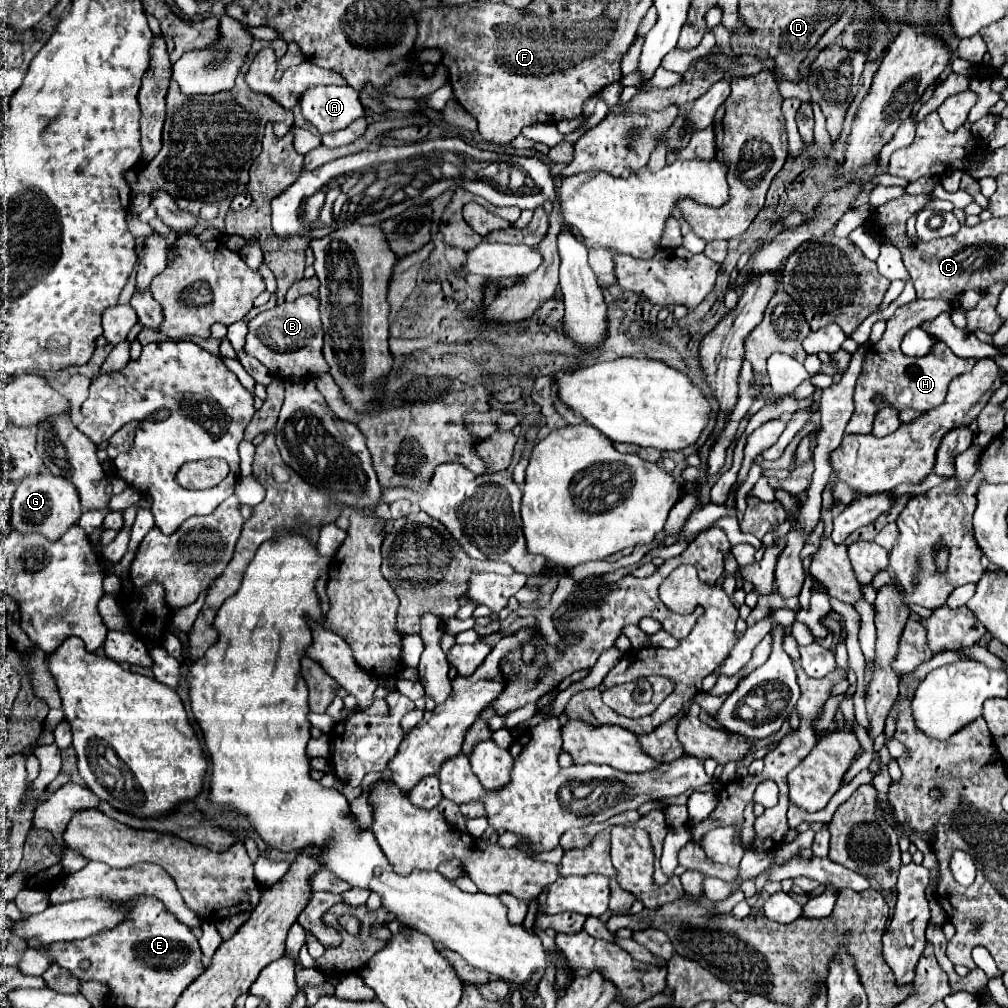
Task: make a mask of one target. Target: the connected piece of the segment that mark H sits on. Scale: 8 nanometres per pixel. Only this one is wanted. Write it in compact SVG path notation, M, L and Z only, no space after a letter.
M916 299L916 301L910 301L906 305L900 305L894 311L894 315L888 319L888 327L886 327L882 339L866 351L862 371L858 375L858 381L856 381L856 393L854 393L856 411L848 423L846 435L870 433L870 425L872 425L878 409L880 409L880 405L874 405L874 397L880 397L886 405L890 405L898 411L908 409L908 407L919 412L928 411L928 409L938 407L944 401L948 383L956 375L962 375L974 367L976 359L960 359L952 353L952 349L948 345L944 345L940 341L934 345L934 351L926 357L908 357L900 351L900 343L902 343L906 331L918 327L920 321L934 319L940 313L950 311L952 308L953 304L950 301Z

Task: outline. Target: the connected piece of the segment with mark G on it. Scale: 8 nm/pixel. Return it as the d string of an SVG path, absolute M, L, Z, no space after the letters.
M48 471L22 479L10 503L10 527L12 529L20 531L20 535L40 533L46 539L52 539L52 543L60 539L60 535L68 531L68 527L76 525L80 515L82 515L82 509L80 509L80 499L76 495L76 487L72 487L72 483L68 483L66 479L60 479Z

